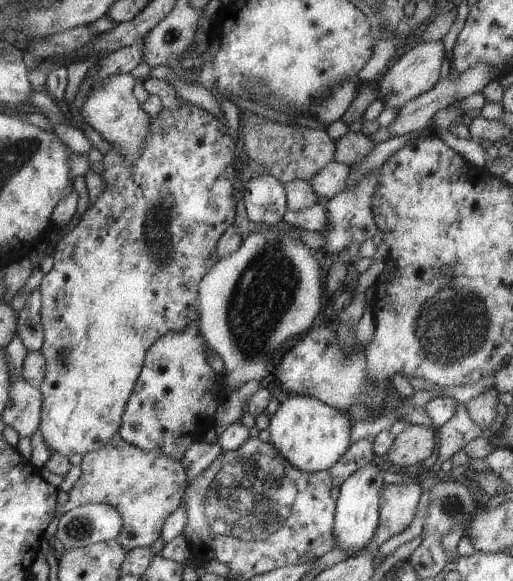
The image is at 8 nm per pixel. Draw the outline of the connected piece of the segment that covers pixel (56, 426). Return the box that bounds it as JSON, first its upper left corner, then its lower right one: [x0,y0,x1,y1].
[38,77,237,458]

